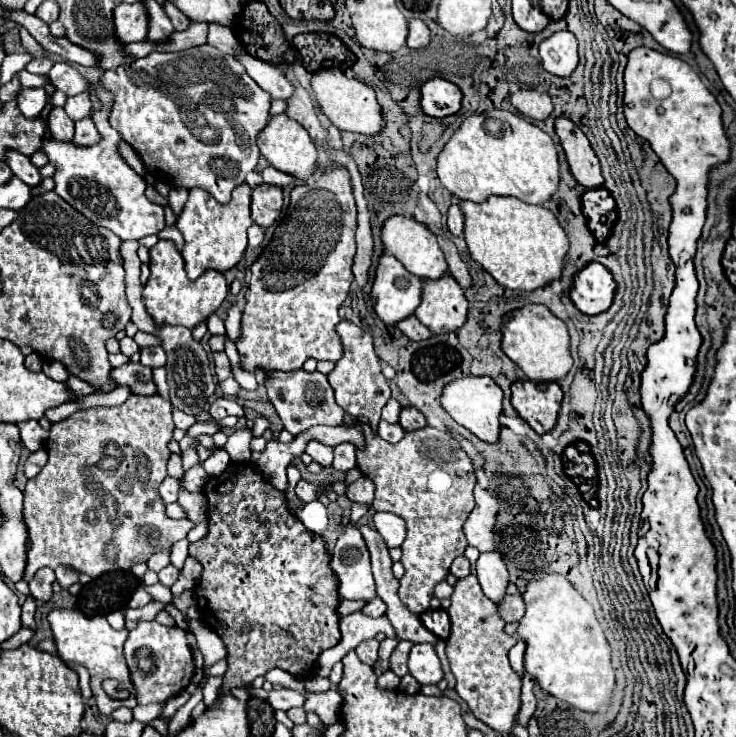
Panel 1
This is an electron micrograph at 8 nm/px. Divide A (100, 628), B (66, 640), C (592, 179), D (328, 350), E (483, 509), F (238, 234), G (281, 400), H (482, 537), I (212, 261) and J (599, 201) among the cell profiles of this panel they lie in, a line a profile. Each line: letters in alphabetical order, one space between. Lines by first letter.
A B
C
D
E H
F I
G
J

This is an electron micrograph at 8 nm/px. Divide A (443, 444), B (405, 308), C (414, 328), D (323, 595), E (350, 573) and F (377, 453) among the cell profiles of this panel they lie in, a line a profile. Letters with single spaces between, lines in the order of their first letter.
A F
B
C
D
E

